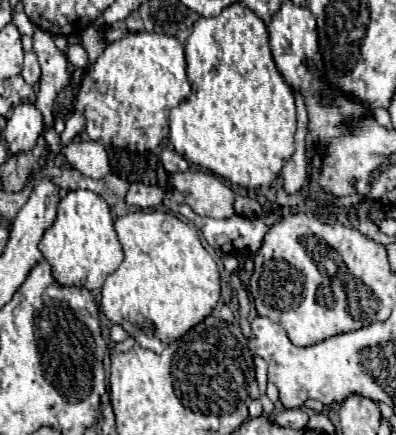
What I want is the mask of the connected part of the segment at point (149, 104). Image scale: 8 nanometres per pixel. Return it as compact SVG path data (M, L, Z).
M137 32L117 42L111 42L105 52L97 58L97 62L85 68L75 108L85 114L85 132L91 140L101 140L103 144L113 144L127 150L147 152L155 150L163 142L163 138L167 138L169 112L187 96L189 82L185 76L183 44L175 36L165 36L157 32Z

